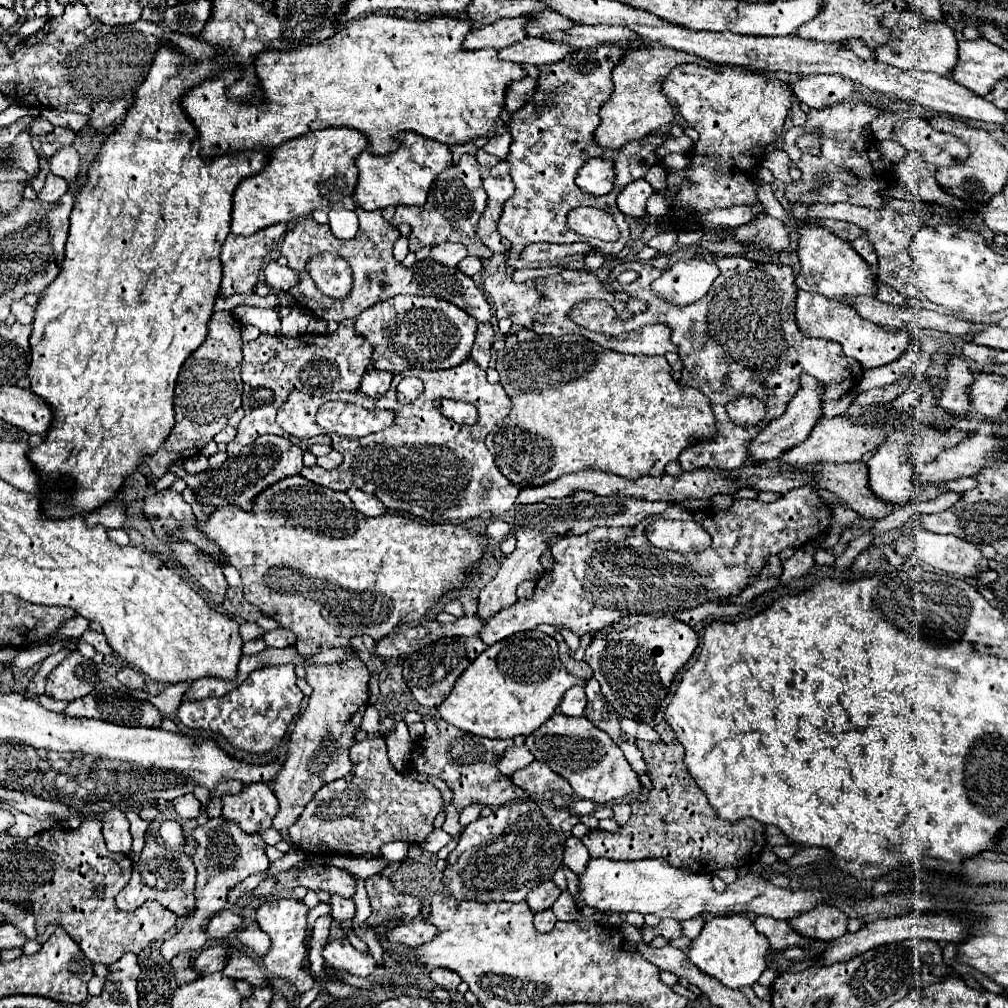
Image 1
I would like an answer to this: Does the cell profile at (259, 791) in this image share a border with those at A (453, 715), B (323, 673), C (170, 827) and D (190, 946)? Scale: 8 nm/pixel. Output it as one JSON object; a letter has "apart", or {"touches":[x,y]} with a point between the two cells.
{"A":"apart","B":{"touches":[277,800]},"C":"apart","D":{"touches":[238,826]}}

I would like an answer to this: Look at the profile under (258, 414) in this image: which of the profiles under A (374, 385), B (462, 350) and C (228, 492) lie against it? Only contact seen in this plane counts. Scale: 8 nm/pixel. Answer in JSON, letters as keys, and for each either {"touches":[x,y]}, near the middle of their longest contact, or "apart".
{"A":{"touches":[362,377]},"B":{"touches":[365,340]},"C":{"touches":[266,434]}}

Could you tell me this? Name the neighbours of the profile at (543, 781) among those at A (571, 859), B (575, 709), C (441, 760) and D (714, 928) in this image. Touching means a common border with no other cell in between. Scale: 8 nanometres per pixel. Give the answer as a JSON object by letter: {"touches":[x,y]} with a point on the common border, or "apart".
{"A":"apart","B":"apart","C":{"touches":[519,786]},"D":"apart"}

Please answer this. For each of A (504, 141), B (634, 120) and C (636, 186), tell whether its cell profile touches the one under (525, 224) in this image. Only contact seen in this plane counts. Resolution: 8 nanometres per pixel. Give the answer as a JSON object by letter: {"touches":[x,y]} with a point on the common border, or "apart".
{"A":{"touches":[510,144]},"B":{"touches":[603,104]},"C":{"touches":[619,193]}}

